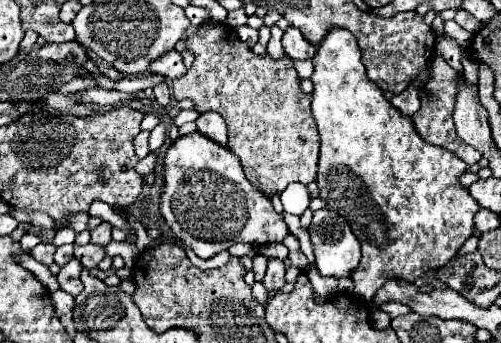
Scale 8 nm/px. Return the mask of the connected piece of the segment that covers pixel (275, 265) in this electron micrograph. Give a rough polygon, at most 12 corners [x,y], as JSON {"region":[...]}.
{"region":[[267,258],[263,286],[277,290],[285,284],[285,264]]}

